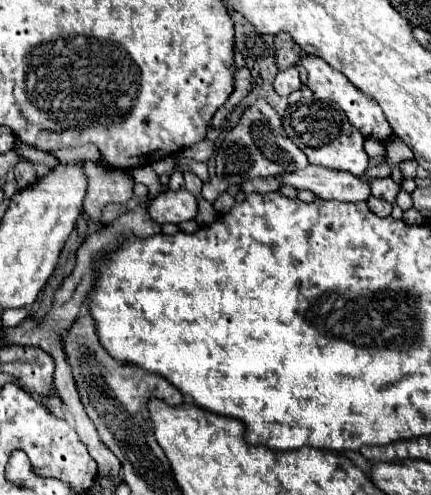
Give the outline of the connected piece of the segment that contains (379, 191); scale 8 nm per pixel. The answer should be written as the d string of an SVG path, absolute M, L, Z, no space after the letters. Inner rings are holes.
M372 178L368 180L372 196L384 198L388 202L394 202L394 196L400 192L400 186L392 178Z

